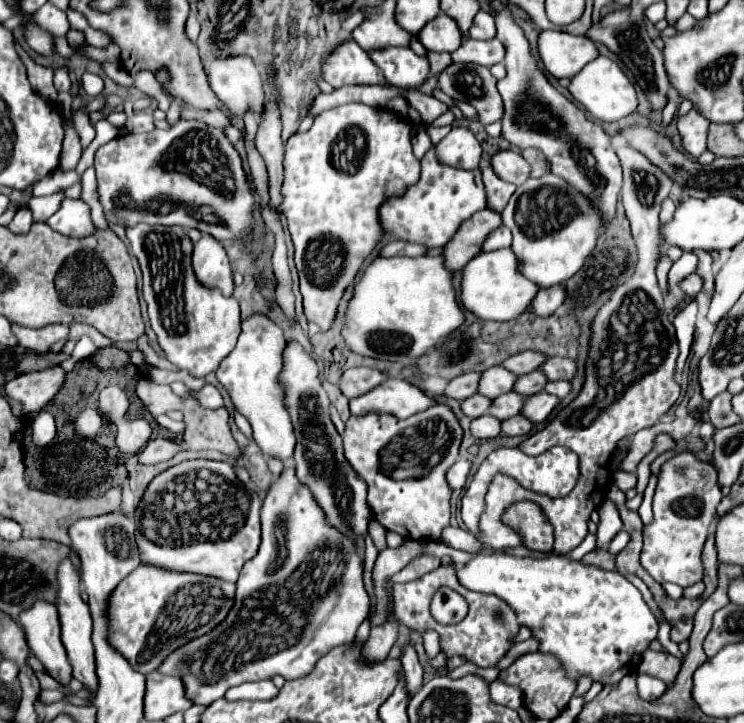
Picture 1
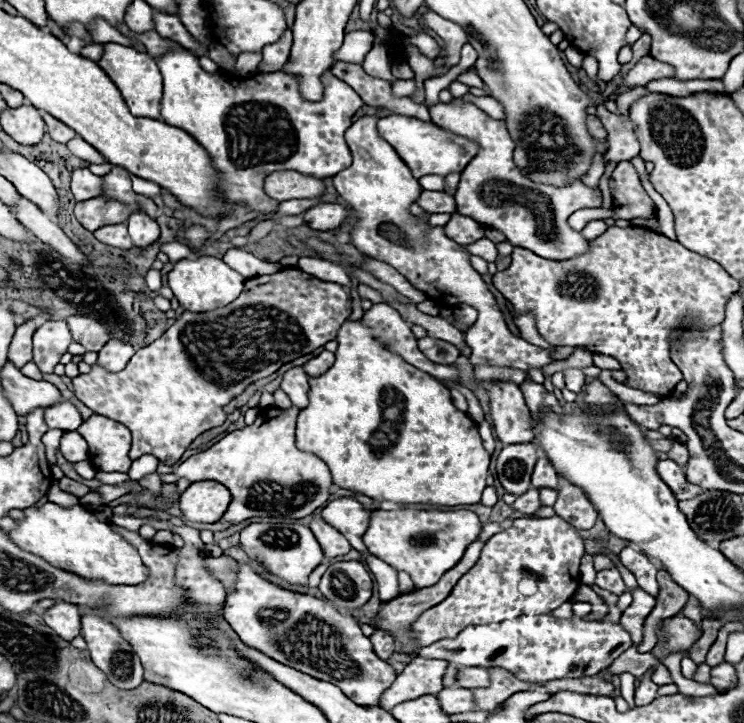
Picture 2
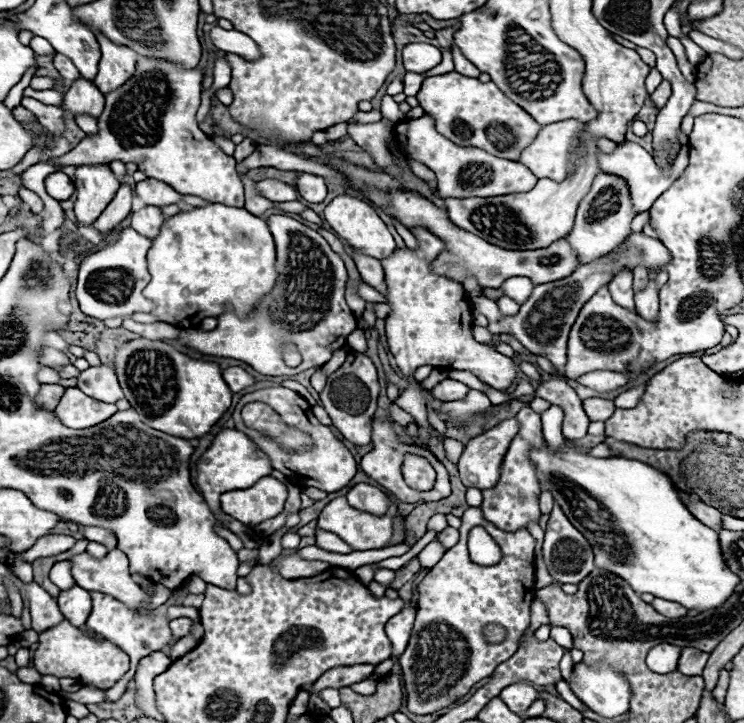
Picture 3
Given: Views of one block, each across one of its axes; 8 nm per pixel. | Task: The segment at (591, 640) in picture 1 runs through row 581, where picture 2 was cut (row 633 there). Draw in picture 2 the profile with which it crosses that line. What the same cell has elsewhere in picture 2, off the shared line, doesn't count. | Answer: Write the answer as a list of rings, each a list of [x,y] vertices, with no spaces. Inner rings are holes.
[[[540,614],[540,616],[520,616],[516,620],[504,620],[504,622],[494,622],[494,624],[468,626],[456,638],[444,638],[440,642],[434,642],[432,646],[420,648],[418,656],[448,660],[458,666],[484,666],[484,668],[500,666],[500,668],[512,672],[518,680],[546,682],[546,680],[556,680],[556,678],[594,676],[600,670],[606,670],[630,646],[632,646],[630,634],[620,624],[612,624],[608,618],[604,618],[600,622],[590,622],[590,620],[576,618],[576,616],[572,616],[570,620],[560,620],[552,614]]]

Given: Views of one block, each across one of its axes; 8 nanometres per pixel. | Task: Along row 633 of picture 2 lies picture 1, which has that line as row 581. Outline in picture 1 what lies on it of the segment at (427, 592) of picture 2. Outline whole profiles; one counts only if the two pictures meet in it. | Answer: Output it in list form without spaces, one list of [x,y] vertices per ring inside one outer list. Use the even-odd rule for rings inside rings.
[[[430,554],[416,556],[400,572],[396,572],[390,582],[410,582],[410,580],[416,580],[416,578],[428,574],[430,570],[438,568],[438,564],[440,564],[440,558],[436,558],[436,556],[430,556]]]

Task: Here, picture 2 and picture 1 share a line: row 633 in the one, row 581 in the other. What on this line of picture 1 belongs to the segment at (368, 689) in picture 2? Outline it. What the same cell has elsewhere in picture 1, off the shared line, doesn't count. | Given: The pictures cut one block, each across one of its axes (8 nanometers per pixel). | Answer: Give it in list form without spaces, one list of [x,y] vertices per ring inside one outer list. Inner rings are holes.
[[[286,468],[282,472],[282,476],[272,484],[266,500],[264,500],[264,506],[262,506],[262,544],[258,548],[258,554],[248,560],[242,570],[240,570],[240,576],[236,580],[236,594],[234,594],[234,606],[232,610],[228,612],[228,616],[224,618],[224,622],[220,622],[212,632],[200,636],[200,638],[194,638],[190,640],[188,644],[184,644],[182,648],[178,648],[176,652],[172,652],[170,656],[166,656],[166,660],[158,666],[158,672],[160,674],[166,674],[166,676],[176,676],[182,680],[184,684],[184,692],[186,692],[186,698],[192,702],[192,704],[202,704],[202,706],[210,706],[214,700],[222,698],[224,692],[232,686],[238,686],[242,682],[252,682],[252,680],[272,680],[274,676],[282,676],[286,680],[296,680],[296,678],[302,678],[306,674],[310,674],[316,666],[316,662],[328,654],[332,648],[344,644],[344,642],[350,642],[356,638],[356,630],[358,626],[362,624],[362,620],[366,618],[368,614],[368,604],[370,604],[370,598],[364,590],[364,584],[362,584],[362,558],[358,556],[356,552],[356,546],[352,540],[348,540],[346,536],[340,536],[340,532],[336,532],[336,528],[328,528],[328,524],[324,522],[324,514],[320,512],[318,504],[312,500],[312,494],[308,492],[308,488],[304,488],[298,480],[296,480],[296,474],[294,474],[294,468]],[[332,576],[340,576],[334,584],[332,584]]]

